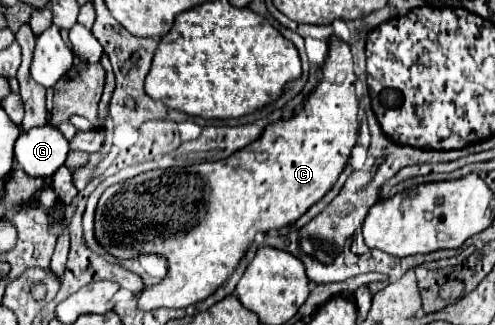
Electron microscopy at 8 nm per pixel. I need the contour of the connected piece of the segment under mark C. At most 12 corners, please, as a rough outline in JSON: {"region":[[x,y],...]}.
{"region":[[350,45],[304,113],[228,159],[146,171],[94,213],[116,259],[168,259],[140,309],[230,279],[294,225],[358,137]]}

